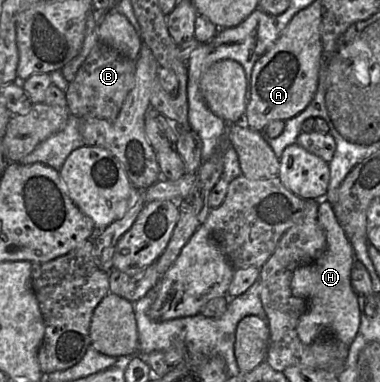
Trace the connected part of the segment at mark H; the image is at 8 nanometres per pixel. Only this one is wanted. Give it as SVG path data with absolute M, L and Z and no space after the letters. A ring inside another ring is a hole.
M329 201L320 202L318 221L326 234L326 248L314 262L297 267L290 283L293 295L305 299L308 304L307 311L299 317L297 335L302 343L310 344L322 334L330 333L350 346L360 326L357 294L351 285L351 269L356 257Z

